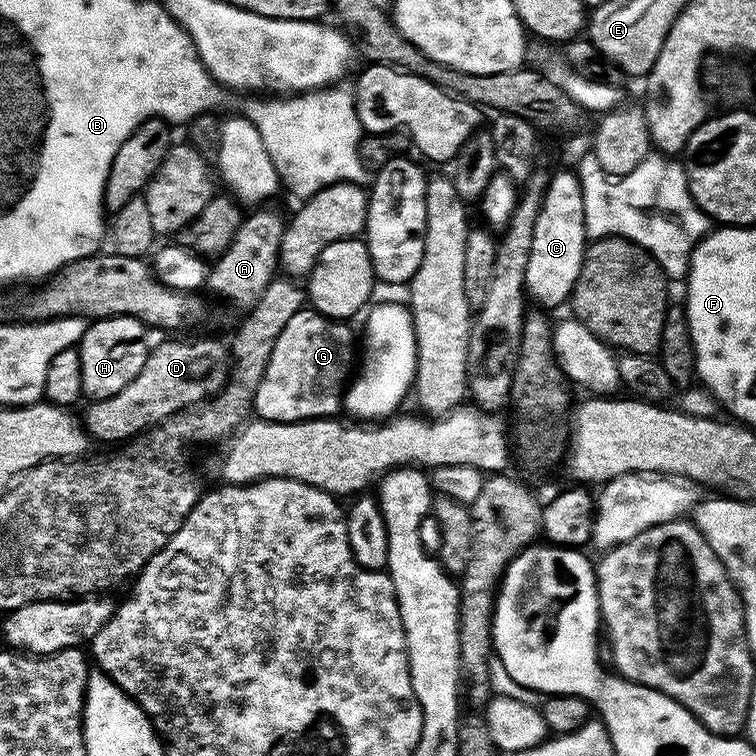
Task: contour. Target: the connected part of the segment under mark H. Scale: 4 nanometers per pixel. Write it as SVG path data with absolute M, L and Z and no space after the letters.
M133 316L96 318L85 327L78 351L82 362L82 390L89 401L110 398L138 378L150 351L147 334L146 326Z

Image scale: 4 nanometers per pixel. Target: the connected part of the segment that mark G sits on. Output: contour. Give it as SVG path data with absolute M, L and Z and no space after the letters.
M303 306L278 334L269 356L264 377L256 392L255 415L276 424L295 424L301 420L322 420L337 415L344 403L348 371L352 368L352 332L343 320L330 320L311 306Z

